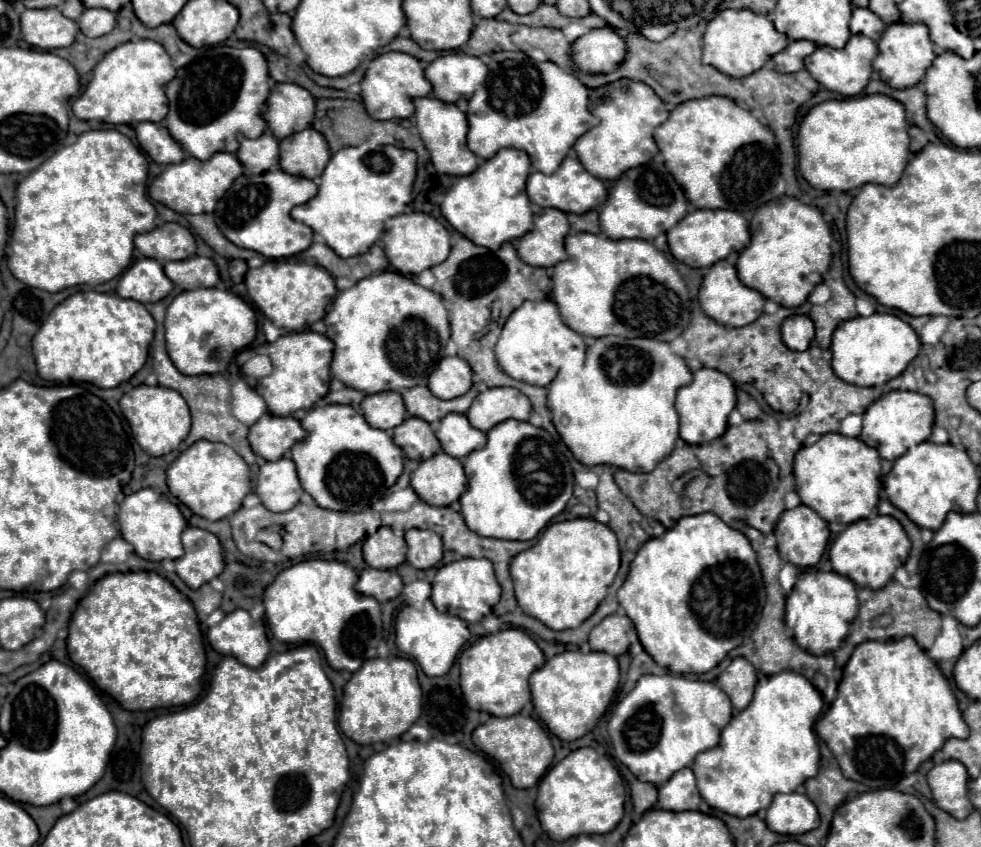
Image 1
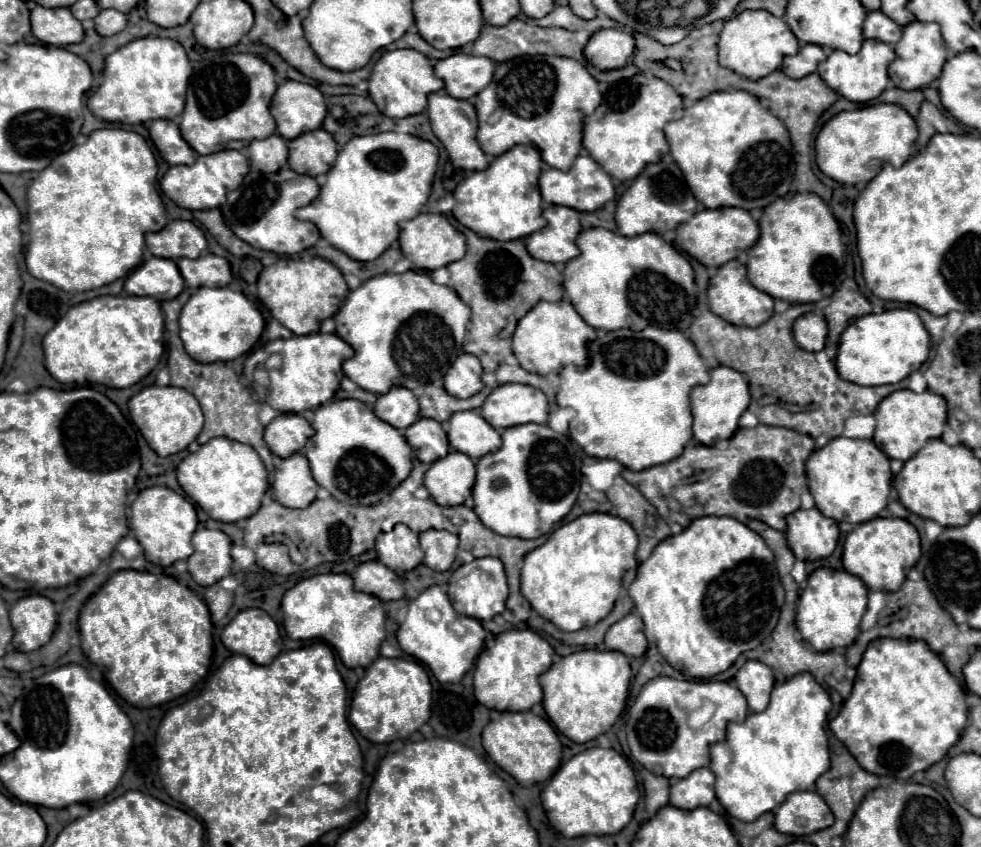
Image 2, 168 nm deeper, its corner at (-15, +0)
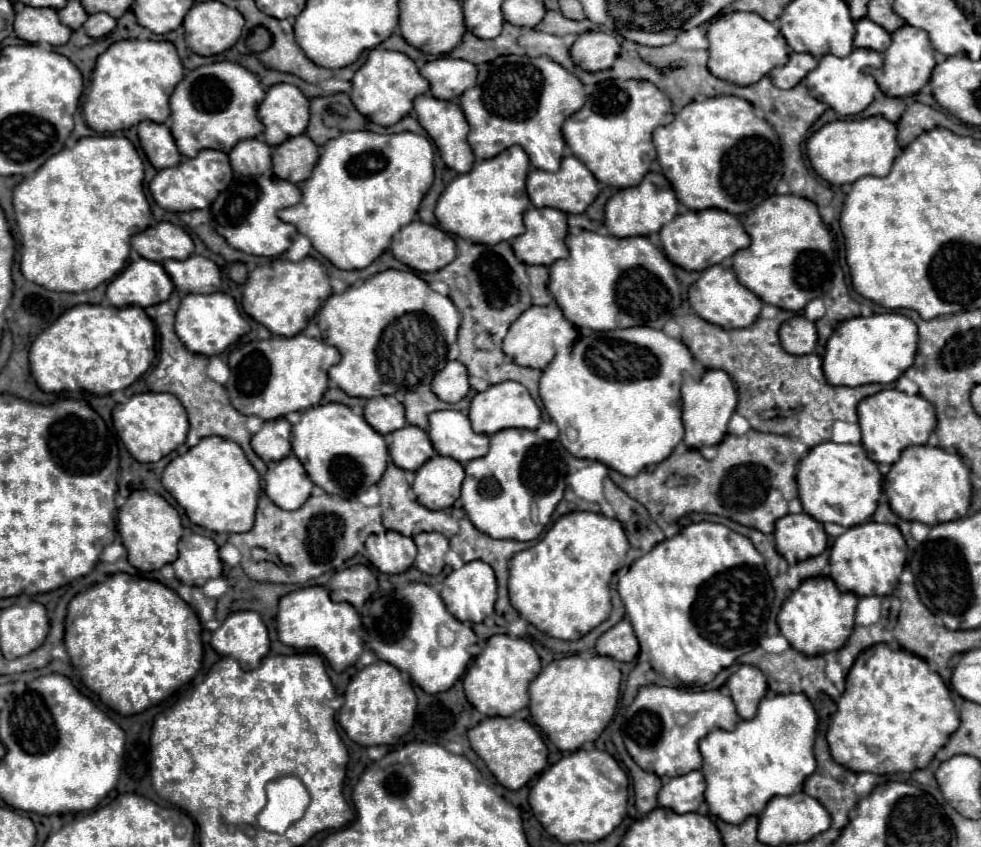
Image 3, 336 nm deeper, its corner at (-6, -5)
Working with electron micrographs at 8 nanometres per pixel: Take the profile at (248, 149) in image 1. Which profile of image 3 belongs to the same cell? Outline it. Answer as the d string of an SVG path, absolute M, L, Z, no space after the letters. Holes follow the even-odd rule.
M262 139L240 141L230 151L230 163L238 175L262 175L272 167L272 147Z

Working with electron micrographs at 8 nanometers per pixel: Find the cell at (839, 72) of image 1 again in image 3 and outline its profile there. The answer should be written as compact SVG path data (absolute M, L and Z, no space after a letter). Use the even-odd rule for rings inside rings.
M854 49L848 57L840 59L836 55L824 55L818 61L818 67L806 75L806 87L810 95L818 101L824 101L840 115L856 115L864 111L878 91L874 77L866 71L868 67L882 67L882 53L874 53L872 49Z

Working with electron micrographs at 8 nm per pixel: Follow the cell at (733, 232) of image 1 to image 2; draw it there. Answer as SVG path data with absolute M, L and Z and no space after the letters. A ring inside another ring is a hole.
M715 208L715 210L699 210L687 224L679 224L675 228L677 238L675 244L679 250L687 252L695 260L699 260L707 268L719 268L721 264L739 256L739 252L751 248L759 238L759 224L751 218L751 214L743 208Z

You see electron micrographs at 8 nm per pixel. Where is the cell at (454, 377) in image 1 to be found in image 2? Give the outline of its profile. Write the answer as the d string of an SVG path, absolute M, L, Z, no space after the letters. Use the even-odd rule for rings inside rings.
M461 354L447 370L447 376L443 376L443 384L451 396L469 398L483 388L481 374L481 362L471 354Z

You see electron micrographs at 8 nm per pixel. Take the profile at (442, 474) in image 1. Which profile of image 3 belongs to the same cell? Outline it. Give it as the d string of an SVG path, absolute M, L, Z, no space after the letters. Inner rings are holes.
M436 455L422 469L416 471L416 481L412 485L418 501L432 511L452 507L460 497L460 487L464 481L464 469L458 461L450 457Z

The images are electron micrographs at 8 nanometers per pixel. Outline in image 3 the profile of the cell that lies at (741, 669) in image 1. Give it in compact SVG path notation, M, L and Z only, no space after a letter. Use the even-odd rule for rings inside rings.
M740 665L736 673L728 679L728 691L736 705L736 711L742 719L750 719L756 715L756 709L762 701L762 697L768 691L766 675L752 665Z

